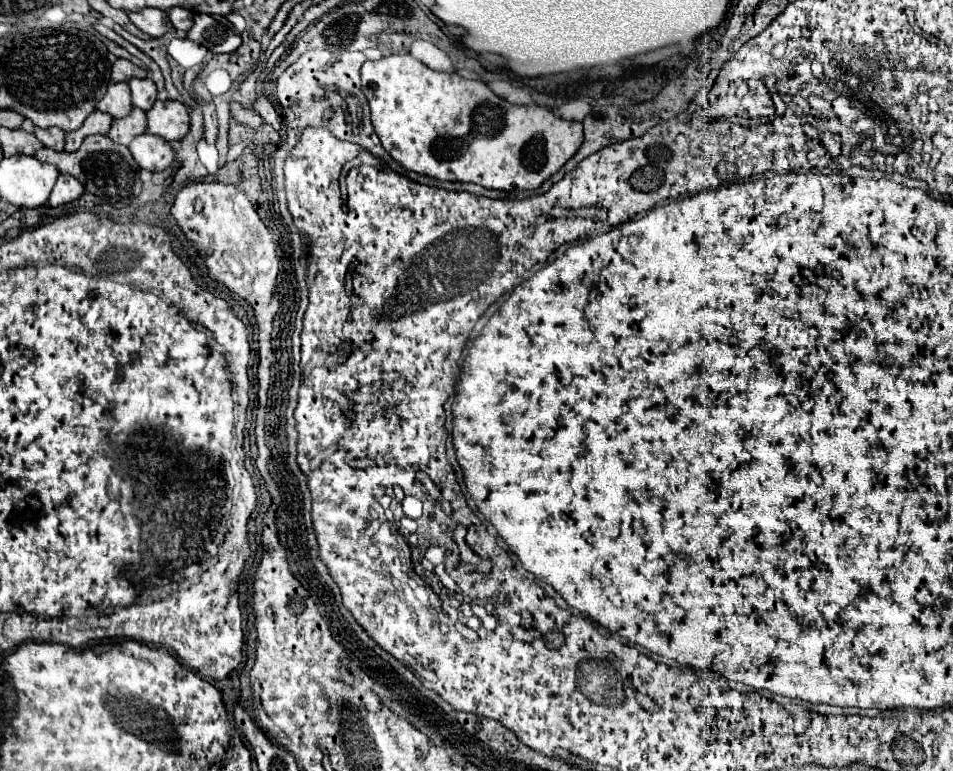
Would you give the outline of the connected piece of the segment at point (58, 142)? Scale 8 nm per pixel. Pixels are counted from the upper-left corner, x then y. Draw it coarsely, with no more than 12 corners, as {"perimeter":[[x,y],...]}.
{"perimeter":[[34,128],[34,136],[50,150],[64,148],[64,130]]}

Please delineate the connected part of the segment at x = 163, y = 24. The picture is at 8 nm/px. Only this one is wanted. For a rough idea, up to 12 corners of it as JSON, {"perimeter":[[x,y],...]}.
{"perimeter":[[158,8],[130,12],[136,28],[152,38],[172,30],[168,14]]}

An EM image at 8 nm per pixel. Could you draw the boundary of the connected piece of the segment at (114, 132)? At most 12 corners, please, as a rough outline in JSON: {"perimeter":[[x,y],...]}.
{"perimeter":[[132,108],[112,122],[108,138],[128,144],[146,132],[146,114]]}

